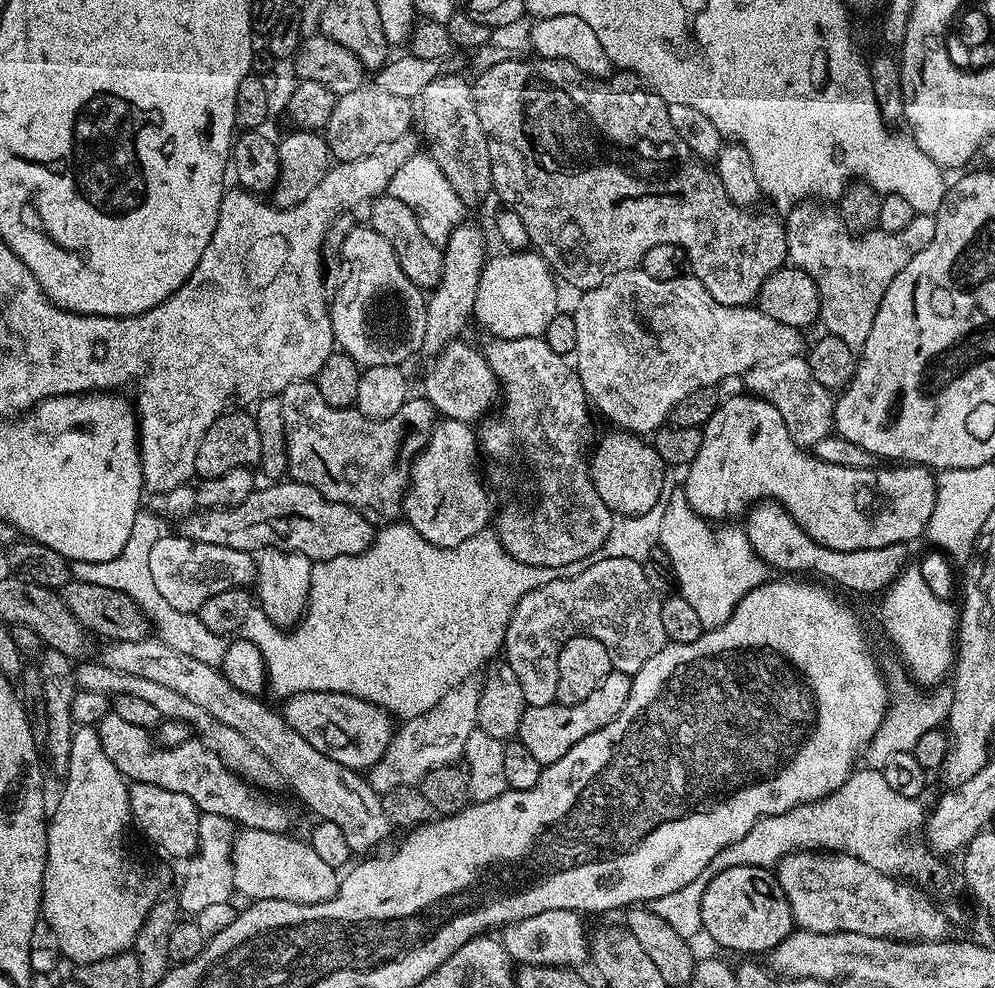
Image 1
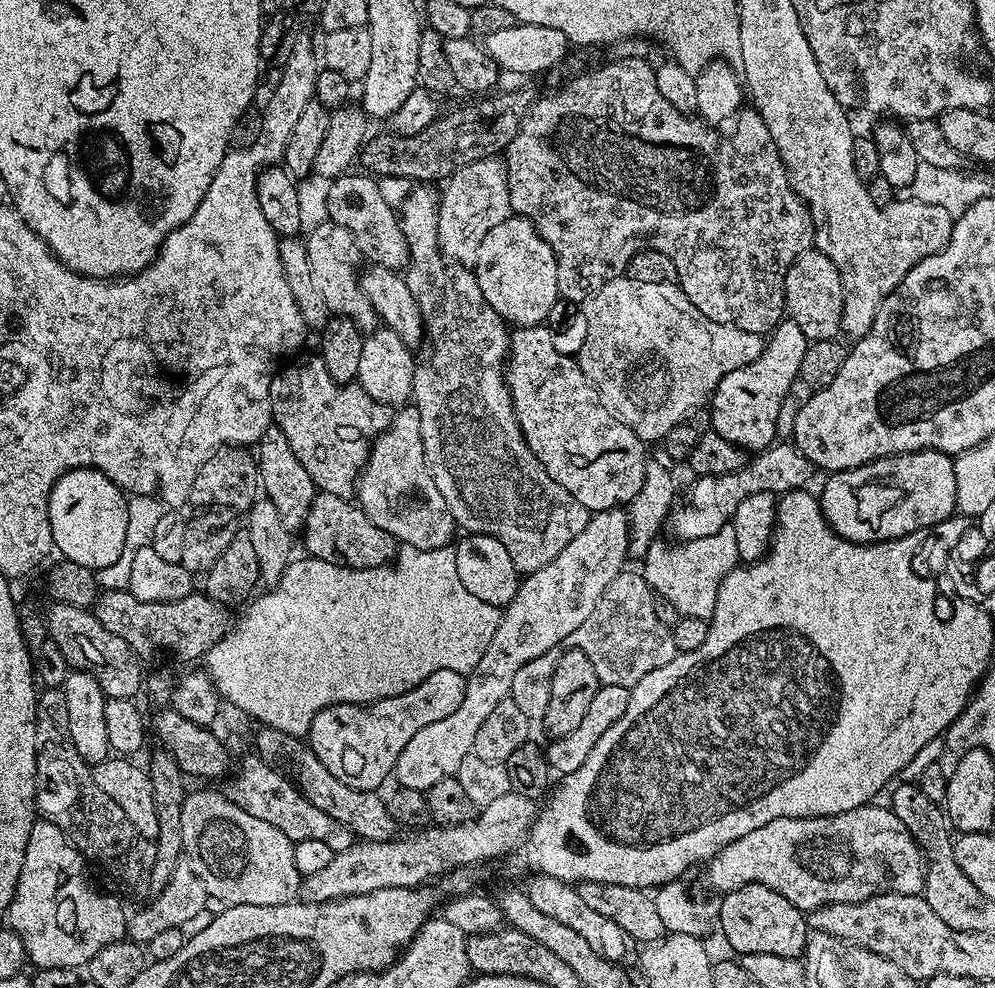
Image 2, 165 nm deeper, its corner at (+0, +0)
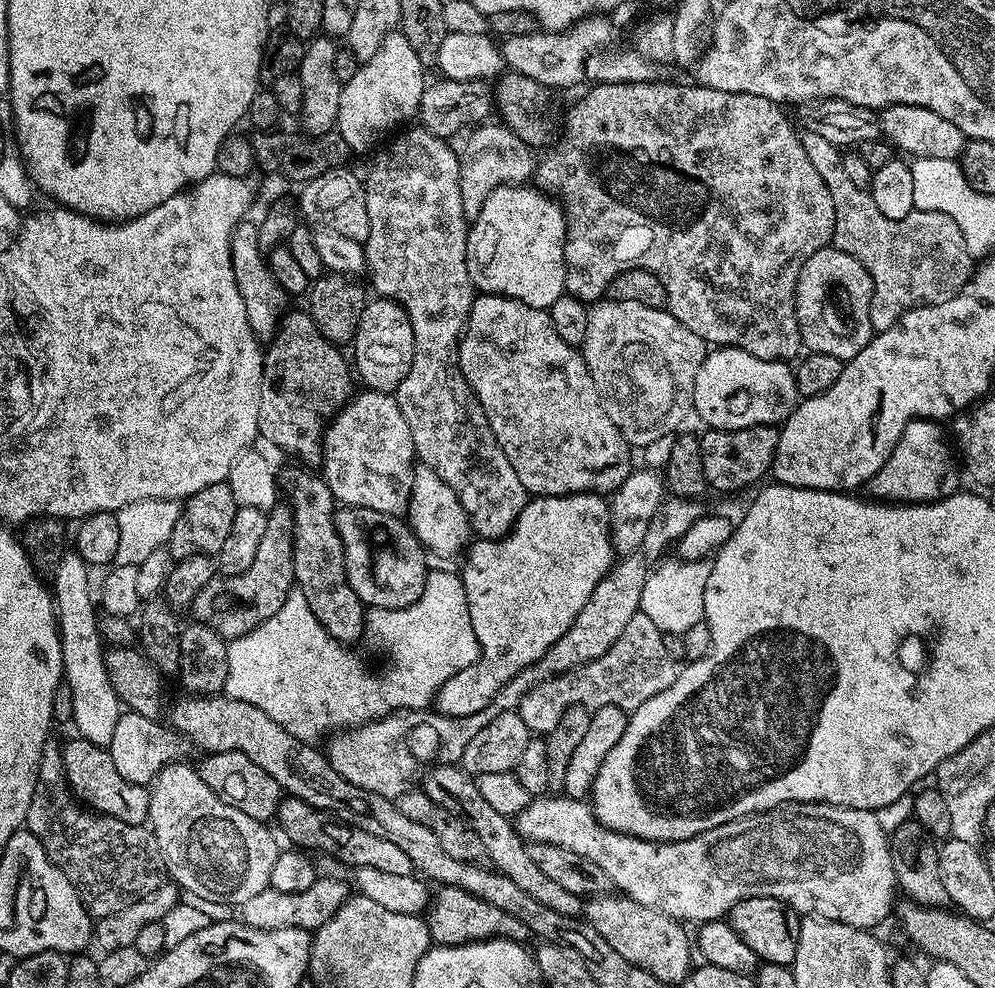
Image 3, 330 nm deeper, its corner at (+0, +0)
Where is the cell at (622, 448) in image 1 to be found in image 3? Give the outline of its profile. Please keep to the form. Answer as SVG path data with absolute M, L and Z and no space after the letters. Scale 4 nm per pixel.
M477 295L472 302L468 322L464 326L464 335L460 338L459 354L460 369L466 382L480 400L482 410L490 422L490 430L494 430L494 438L498 438L498 446L502 446L506 458L510 458L510 466L514 466L514 474L518 474L518 482L522 482L524 489L533 497L569 496L575 492L611 494L618 486L622 486L622 482L626 482L628 475L634 471L633 449L626 437L620 433L615 422L610 419L607 410L604 409L604 401L600 398L600 391L596 389L596 383L586 366L583 355L566 342L562 342L562 337L558 335L558 330L554 330L554 322L550 322L545 309L526 306L526 302L518 302L509 296Z

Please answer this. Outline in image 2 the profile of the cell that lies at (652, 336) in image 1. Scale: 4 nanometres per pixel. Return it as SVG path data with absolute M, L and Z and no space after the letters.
M627 278L611 280L606 286L599 288L593 296L589 296L587 300L583 301L582 324L583 320L584 341L580 344L580 356L578 355L578 363L581 370L586 374L586 378L590 383L596 387L600 397L604 399L604 405L623 424L630 426L630 430L634 430L634 434L638 434L640 439L645 442L651 442L651 440L656 440L656 442L663 441L664 435L670 430L674 430L674 426L682 418L686 418L686 414L705 407L709 403L712 393L715 392L718 382L722 382L722 378L726 378L726 374L730 374L730 370L738 370L742 366L757 360L762 354L766 343L765 337L759 332L738 330L729 324L714 322L710 318L706 318L706 314L702 314L702 310L698 310L698 306L694 306L694 302L690 302L686 298L684 291L676 284L638 282L637 280L629 280Z

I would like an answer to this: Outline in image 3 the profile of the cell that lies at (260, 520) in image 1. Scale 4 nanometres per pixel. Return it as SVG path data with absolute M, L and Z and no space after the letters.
M340 506L336 509L336 529L342 538L346 578L364 605L398 610L422 598L430 571L429 557L416 533L401 517L388 516L373 508Z

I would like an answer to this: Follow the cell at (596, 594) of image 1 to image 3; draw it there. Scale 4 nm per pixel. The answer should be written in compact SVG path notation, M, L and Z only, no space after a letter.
M636 612L622 634L618 635L618 640L597 660L590 661L571 675L553 675L551 679L541 681L522 696L518 705L522 722L526 722L529 733L547 734L554 730L554 726L558 726L568 708L583 706L595 710L602 706L618 706L623 712L631 714L635 708L642 706L642 702L654 698L654 694L666 690L676 680L678 664L672 661L672 656L668 653L668 644L664 640L667 640L665 633L660 632L658 626L654 626L654 622L650 622L650 618L646 618L644 612Z

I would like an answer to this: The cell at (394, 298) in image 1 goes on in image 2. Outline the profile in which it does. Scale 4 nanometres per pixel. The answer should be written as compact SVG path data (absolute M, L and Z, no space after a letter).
M325 219L323 223L304 240L310 264L310 277L314 278L318 292L323 295L329 313L350 318L365 334L375 332L378 327L378 317L370 298L360 285L361 273L358 269L361 267L362 257L358 246L350 230L346 230L346 226L335 224L330 219Z

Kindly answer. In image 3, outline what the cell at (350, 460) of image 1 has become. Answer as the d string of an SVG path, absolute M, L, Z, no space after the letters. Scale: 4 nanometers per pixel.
M307 311L290 312L279 321L278 331L264 352L258 433L274 447L305 460L300 461L305 465L319 465L324 454L326 421L353 395L354 376L349 361L347 364L340 353L343 351L323 336Z

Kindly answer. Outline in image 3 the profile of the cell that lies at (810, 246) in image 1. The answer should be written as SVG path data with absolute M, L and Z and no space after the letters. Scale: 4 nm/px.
M805 131L802 136L806 154L810 154L810 162L814 162L814 170L822 174L826 186L830 190L830 198L834 198L836 221L832 231L832 244L838 250L858 258L872 279L872 297L870 298L870 322L873 333L885 332L894 326L896 319L904 312L909 312L921 304L937 304L943 300L953 300L962 290L974 271L974 257L968 253L966 238L962 230L958 230L958 222L946 214L937 212L917 212L906 214L906 218L895 220L886 218L878 206L874 206L871 191L854 186L844 169L844 156L841 149L833 146L826 138Z

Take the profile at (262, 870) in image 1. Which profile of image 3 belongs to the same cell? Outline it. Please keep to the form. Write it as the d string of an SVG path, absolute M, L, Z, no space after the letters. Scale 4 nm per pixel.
M167 764L150 785L147 823L158 838L164 871L187 895L197 896L192 898L205 905L245 904L254 894L269 888L274 858L282 851L281 845L276 845L265 821L249 818L242 810L222 802L190 765Z

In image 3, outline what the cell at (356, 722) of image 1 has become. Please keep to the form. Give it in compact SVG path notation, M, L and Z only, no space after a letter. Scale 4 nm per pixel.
M575 492L569 496L529 499L507 536L498 540L480 538L469 543L463 557L462 579L468 609L475 614L472 625L480 637L480 658L466 666L466 670L454 674L454 678L447 680L437 690L435 711L443 716L466 718L470 714L478 714L478 710L486 710L494 694L502 691L520 671L542 659L554 642L558 642L570 630L579 611L594 593L594 588L611 571L614 565L612 556L612 510L609 501L599 492Z

